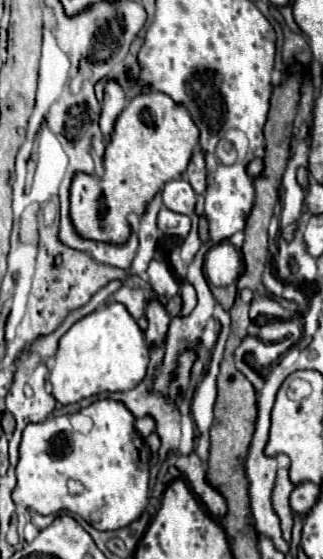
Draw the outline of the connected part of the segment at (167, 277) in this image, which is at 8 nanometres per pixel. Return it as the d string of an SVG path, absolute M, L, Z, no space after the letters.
M151 261L147 275L149 275L149 285L157 295L163 295L163 297L175 297L177 295L179 285L173 279L173 275L165 263Z

